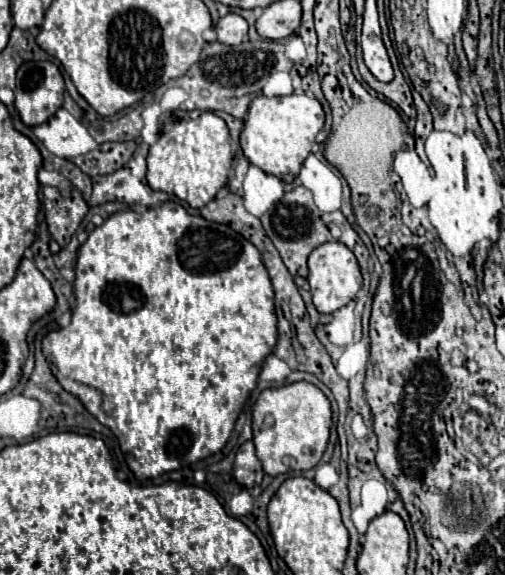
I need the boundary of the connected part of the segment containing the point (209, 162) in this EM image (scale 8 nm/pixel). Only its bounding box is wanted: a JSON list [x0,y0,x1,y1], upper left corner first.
[148,112,232,208]

